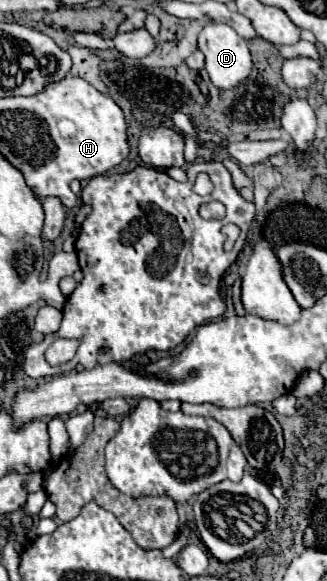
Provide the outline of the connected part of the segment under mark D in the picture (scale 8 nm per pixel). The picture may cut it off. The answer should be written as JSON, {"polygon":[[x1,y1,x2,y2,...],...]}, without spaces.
{"polygon":[[212,22,198,34,198,48,206,56,206,70,214,86,234,88,252,70,248,42,228,24]]}

